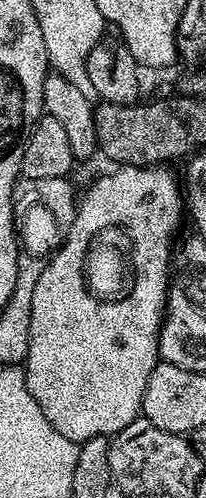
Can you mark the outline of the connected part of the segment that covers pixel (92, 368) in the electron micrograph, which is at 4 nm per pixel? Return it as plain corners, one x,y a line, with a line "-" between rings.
124,165
113,169
110,175
101,175
89,187
89,192
80,200
77,215
65,242
53,252
51,258
42,266
39,281
35,281
35,293
31,297
31,337
29,338
29,352
23,364
27,389
35,401
41,403
43,413
63,437
78,445
85,443
91,437
103,435
112,437
118,435
127,425
131,425
141,415
143,393
147,389
147,377
156,369
159,362
157,342
161,336
161,321
165,317
165,297
169,289
171,278
171,260
175,254
173,238
181,227
181,214
187,211
187,203
183,198
179,179
169,172
165,165
156,167
126,167

